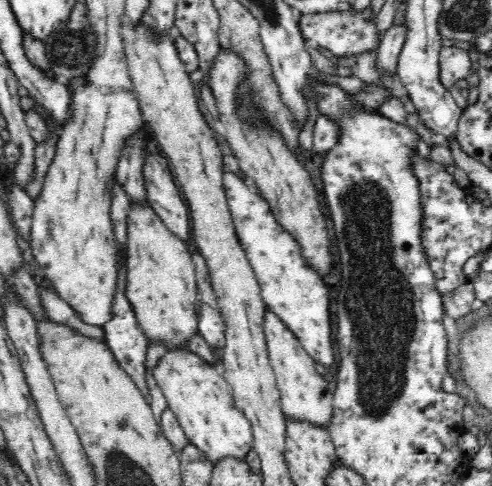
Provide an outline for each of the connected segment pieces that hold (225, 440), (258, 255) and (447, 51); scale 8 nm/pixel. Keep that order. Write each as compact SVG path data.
M176 348L176 350L168 350L159 359L157 365L153 368L153 376L166 398L167 408L174 413L185 432L186 438L204 452L204 456L210 462L226 456L246 458L246 454L253 449L252 425L244 416L244 413L236 407L232 389L223 377L221 367L208 364L203 358L194 355L190 350Z
M223 172L223 185L227 196L229 212L235 226L235 233L239 237L240 244L247 253L247 259L255 271L255 275L260 287L260 294L266 307L271 311L278 313L284 324L287 325L295 337L300 341L303 350L324 366L334 364L334 350L332 350L332 328L330 328L330 294L328 287L324 284L322 276L314 267L306 263L302 255L302 247L291 233L276 220L275 214L272 213L271 206L263 199L259 192L245 179L238 177L235 173Z
M444 45L439 54L440 78L448 91L451 91L456 82L468 77L471 64L468 51Z

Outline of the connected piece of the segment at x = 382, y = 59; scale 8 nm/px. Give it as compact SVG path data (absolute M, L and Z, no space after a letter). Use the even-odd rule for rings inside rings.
M401 23L397 27L392 25L384 34L383 42L380 43L376 53L376 66L380 71L397 75L396 66L406 36L405 24Z

